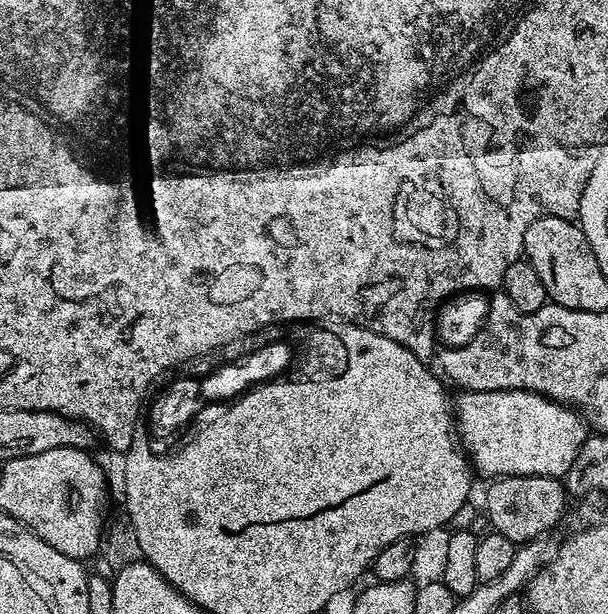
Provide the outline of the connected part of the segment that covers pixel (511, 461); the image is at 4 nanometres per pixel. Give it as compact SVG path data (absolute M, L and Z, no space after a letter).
M498 389L492 393L472 393L463 391L453 401L453 417L457 422L457 437L462 448L469 454L469 460L487 479L512 477L513 475L545 475L566 478L577 451L589 436L589 426L574 408L550 401L539 393L527 389Z

